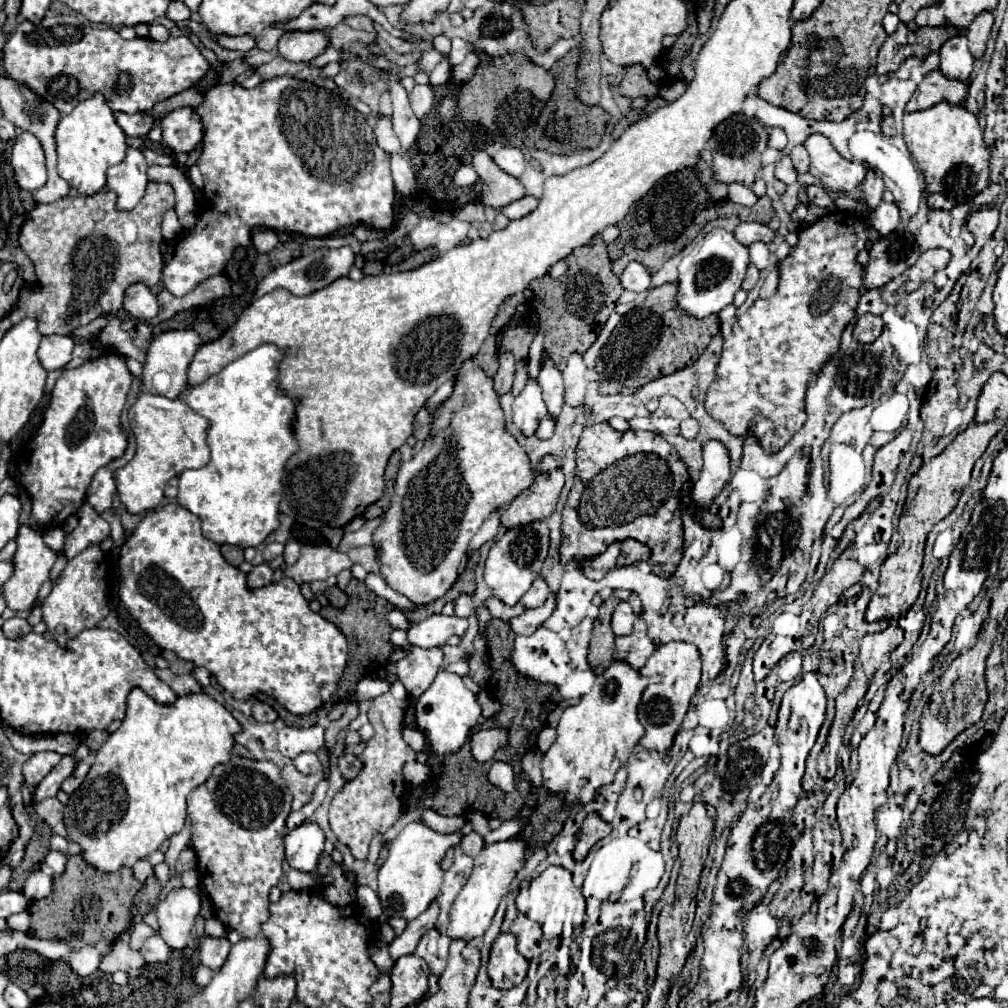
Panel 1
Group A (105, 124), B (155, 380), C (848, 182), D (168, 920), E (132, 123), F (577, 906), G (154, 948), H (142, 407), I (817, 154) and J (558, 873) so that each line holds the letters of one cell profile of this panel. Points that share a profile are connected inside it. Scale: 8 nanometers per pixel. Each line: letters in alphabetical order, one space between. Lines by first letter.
A
B
C I
D
E
F J
G
H

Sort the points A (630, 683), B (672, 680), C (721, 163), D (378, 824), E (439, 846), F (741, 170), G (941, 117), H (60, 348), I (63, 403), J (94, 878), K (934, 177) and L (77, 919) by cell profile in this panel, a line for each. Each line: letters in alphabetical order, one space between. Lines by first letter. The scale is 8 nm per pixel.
A
B
C F
D
E
G K
H
I
J L

